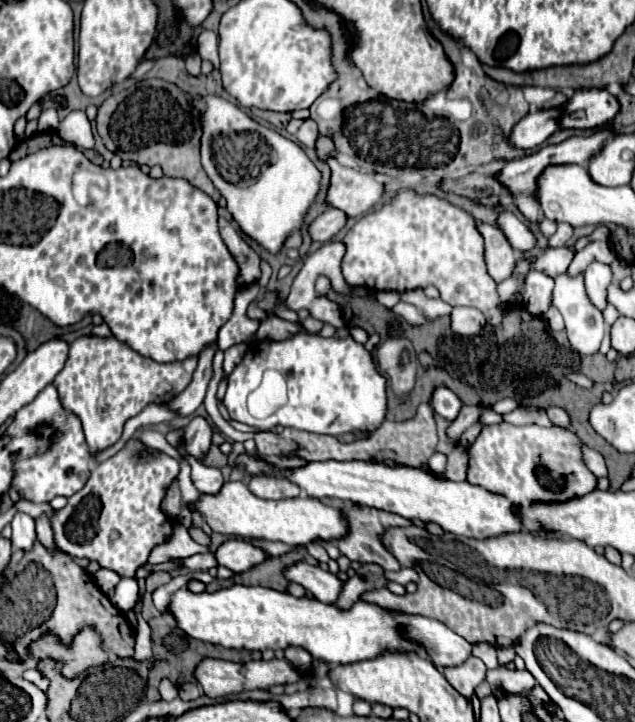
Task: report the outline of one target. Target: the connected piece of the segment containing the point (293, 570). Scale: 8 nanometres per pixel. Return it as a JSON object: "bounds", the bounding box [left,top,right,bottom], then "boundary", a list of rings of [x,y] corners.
{"bounds":[284,561,342,603],"boundary":[[[298,561],[294,565],[288,565],[284,569],[284,577],[288,581],[302,585],[318,601],[326,601],[326,603],[336,601],[338,593],[342,589],[342,581],[336,575],[332,575],[330,571],[322,571],[320,567],[308,565],[306,561]]]}

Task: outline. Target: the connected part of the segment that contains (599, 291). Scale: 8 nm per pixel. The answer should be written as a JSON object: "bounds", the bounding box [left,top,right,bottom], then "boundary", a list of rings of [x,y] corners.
{"bounds":[584,261,612,311],"boundary":[[[592,261],[584,271],[586,293],[600,311],[606,307],[606,285],[610,285],[610,281],[612,281],[612,271],[610,265],[606,263]]]}

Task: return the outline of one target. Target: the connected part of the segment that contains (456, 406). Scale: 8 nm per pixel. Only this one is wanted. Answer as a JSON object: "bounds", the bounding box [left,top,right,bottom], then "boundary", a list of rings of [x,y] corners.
{"bounds":[430,387,462,421],"boundary":[[[438,387],[434,391],[430,405],[434,407],[434,411],[438,415],[442,415],[448,421],[454,421],[458,417],[458,413],[460,413],[460,407],[462,407],[460,399],[450,389],[446,389],[446,387]]]}

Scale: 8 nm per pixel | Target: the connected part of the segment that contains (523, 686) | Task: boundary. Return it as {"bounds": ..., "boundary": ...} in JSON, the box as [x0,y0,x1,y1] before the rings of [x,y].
{"bounds":[486,667,538,693],"boundary":[[[496,667],[492,671],[488,671],[486,681],[492,687],[500,687],[506,693],[522,693],[522,691],[532,691],[538,681],[534,679],[534,675],[528,669],[508,669],[508,667]]]}

